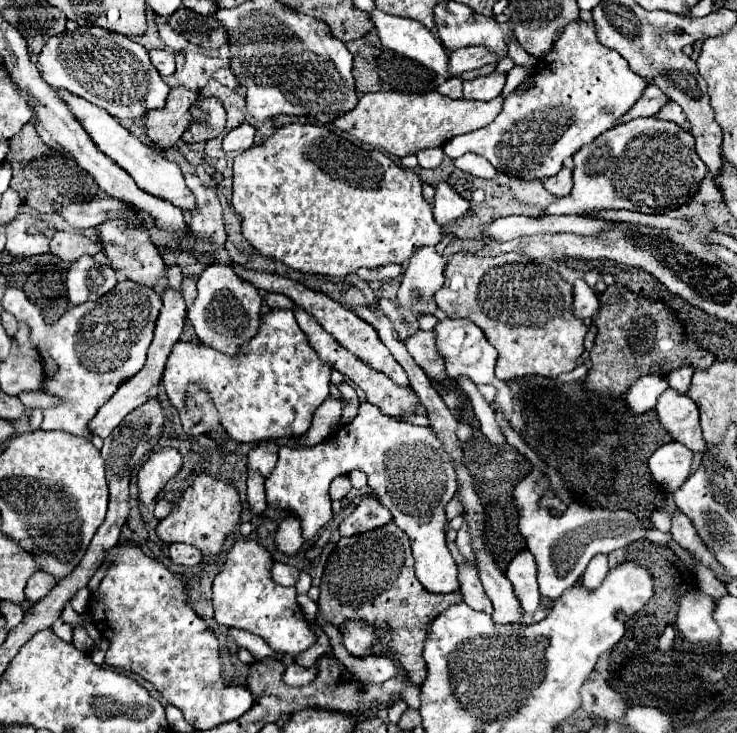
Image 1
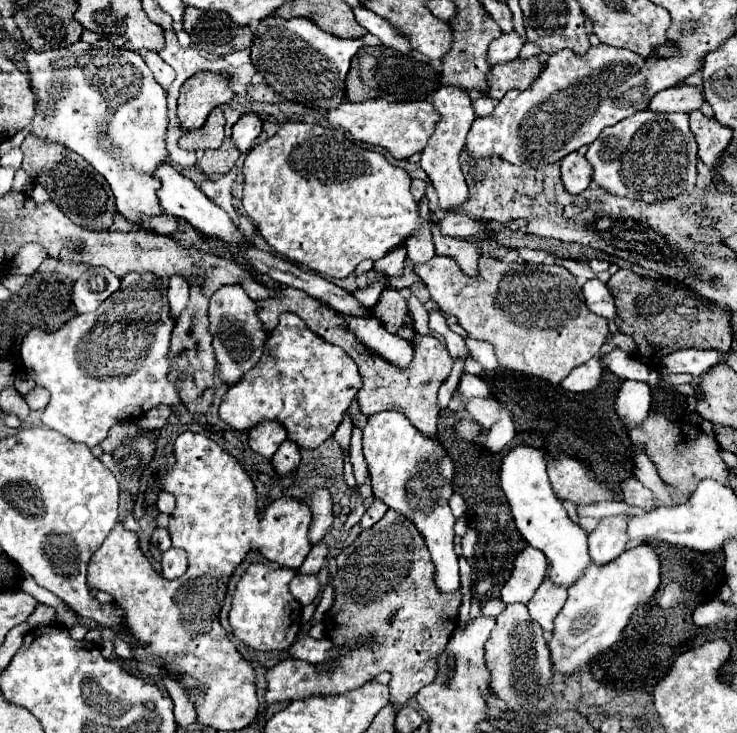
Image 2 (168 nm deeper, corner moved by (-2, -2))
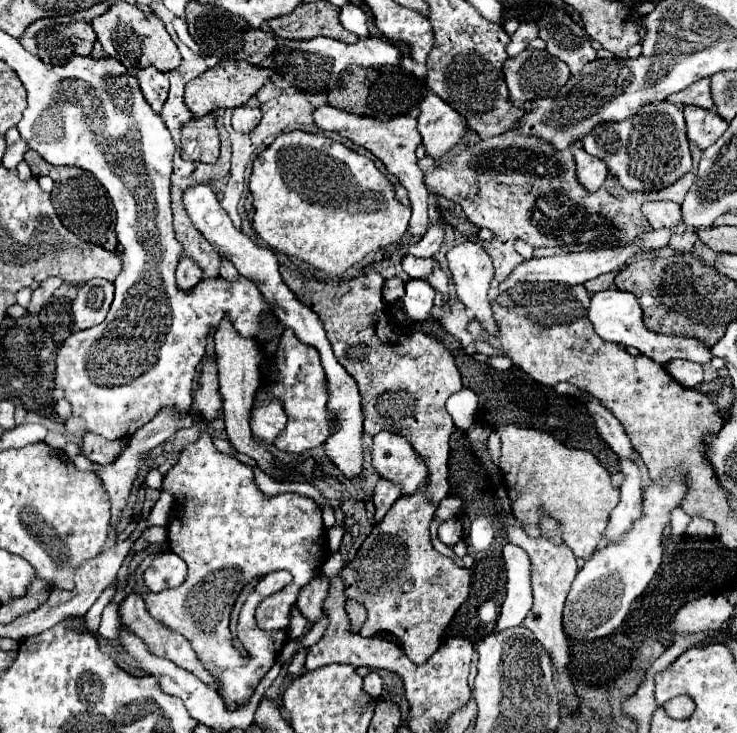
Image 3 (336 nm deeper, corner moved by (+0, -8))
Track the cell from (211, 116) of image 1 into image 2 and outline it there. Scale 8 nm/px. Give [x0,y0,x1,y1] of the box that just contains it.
[180,108,224,150]

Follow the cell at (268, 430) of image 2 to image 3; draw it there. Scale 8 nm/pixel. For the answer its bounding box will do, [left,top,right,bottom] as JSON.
[250,402,288,444]

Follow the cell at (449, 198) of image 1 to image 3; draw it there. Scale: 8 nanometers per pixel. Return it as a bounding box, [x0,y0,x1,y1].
[418,94,468,162]

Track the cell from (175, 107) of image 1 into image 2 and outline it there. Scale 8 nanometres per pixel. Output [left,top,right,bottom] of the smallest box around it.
[178,72,234,130]

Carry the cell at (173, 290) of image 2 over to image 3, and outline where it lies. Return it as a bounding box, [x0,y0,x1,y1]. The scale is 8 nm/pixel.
[176,258,202,292]

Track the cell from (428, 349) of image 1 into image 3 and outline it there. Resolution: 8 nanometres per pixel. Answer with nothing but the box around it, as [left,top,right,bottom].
[494,424,620,560]

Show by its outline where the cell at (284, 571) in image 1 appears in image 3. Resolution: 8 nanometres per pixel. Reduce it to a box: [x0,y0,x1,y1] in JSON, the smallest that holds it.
[296,574,330,622]

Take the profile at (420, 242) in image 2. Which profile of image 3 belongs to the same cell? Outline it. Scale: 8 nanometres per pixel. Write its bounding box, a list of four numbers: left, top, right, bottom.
[312,104,428,236]

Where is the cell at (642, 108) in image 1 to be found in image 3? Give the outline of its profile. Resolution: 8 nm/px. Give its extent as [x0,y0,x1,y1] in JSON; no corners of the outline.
[666,78,714,108]

